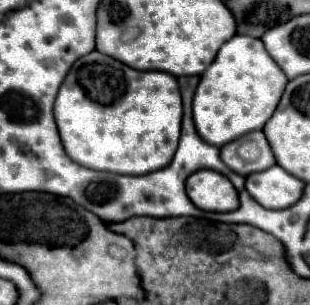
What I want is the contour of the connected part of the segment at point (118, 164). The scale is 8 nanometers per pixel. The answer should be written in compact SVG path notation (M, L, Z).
M94 50L78 58L66 74L54 102L54 118L66 154L74 162L90 170L108 170L114 174L148 174L168 166L172 162L172 156L176 154L182 122L182 98L178 82L172 74L156 70L138 72Z

